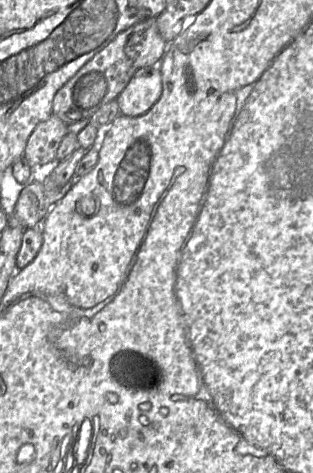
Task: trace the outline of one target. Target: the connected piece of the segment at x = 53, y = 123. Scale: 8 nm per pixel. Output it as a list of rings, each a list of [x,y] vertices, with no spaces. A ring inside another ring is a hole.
[[[53,114],[48,120],[39,123],[30,135],[23,154],[29,165],[60,162],[55,161],[56,152],[67,134],[68,125]]]

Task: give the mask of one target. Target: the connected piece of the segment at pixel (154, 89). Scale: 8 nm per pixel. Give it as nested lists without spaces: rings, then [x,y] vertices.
[[[159,64],[138,69],[116,98],[120,114],[138,116],[146,113],[160,98],[162,77]]]

